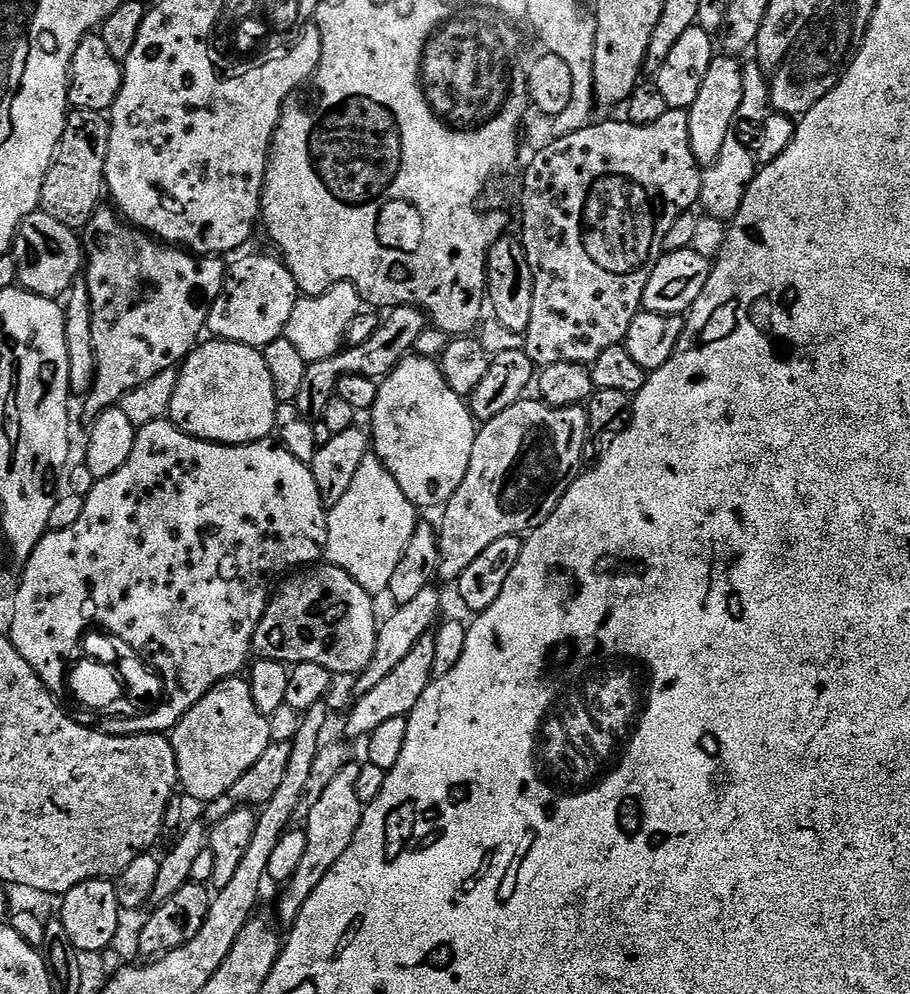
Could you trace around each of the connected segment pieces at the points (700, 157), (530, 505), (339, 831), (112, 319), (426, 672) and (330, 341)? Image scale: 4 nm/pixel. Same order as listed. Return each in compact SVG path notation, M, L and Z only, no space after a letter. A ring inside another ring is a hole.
M717 55L710 62L710 70L706 70L698 98L694 98L692 107L687 109L690 146L694 150L694 158L701 166L715 163L728 136L733 135L732 123L737 122L740 107L743 106L743 68L744 64L737 57Z
M539 398L519 400L510 410L502 410L494 418L479 425L474 438L474 450L470 454L470 466L462 486L454 490L447 504L443 505L444 525L439 525L440 569L439 579L455 582L460 579L462 570L491 546L498 538L507 536L523 537L540 528L550 514L562 502L566 490L582 474L584 464L584 447L589 447L588 410L587 407L551 408Z
M359 763L347 764L331 780L330 786L326 786L322 798L318 798L318 802L314 802L314 806L307 809L308 825L303 829L306 834L306 851L301 864L298 865L298 870L294 870L294 874L283 885L284 893L281 894L280 901L276 904L277 917L275 916L275 919L281 925L284 923L284 926L290 926L296 921L302 906L306 906L306 898L310 898L310 894L314 894L314 890L318 890L322 878L326 878L326 874L330 874L330 870L334 870L334 862L338 862L338 858L342 858L342 854L346 854L350 842L354 842L354 834L362 822L362 814L366 807L358 798L356 789L359 774Z
M101 206L94 214L94 218L90 218L90 222L83 228L82 247L86 257L86 276L88 272L86 283L88 293L90 294L90 310L92 311L92 325L94 326L94 354L96 355L96 381L92 384L92 389L88 392L88 395L83 397L82 400L85 421L91 422L97 416L101 416L108 408L117 407L121 398L130 390L142 386L142 382L150 382L150 378L155 378L156 375L162 374L162 370L176 368L192 352L193 348L197 347L198 341L201 339L201 337L199 338L200 331L203 333L207 329L208 315L224 285L226 264L223 264L223 259L214 256L196 255L183 247L161 242L149 236L147 232L132 227L120 215L119 211L113 210L108 206Z
M432 634L418 638L414 650L410 650L410 654L406 654L406 658L402 658L400 665L381 684L374 686L374 690L370 690L355 701L357 704L349 710L348 721L344 724L346 735L366 738L374 730L378 730L378 726L382 726L382 722L387 722L390 718L412 715L412 711L418 706L418 698L422 698L422 694L426 694L429 684L434 679L432 671L434 670L435 642L436 637Z
M335 284L321 296L304 296L297 300L294 314L284 335L297 348L298 354L309 362L328 359L345 347L348 327L362 311L362 301L355 284Z

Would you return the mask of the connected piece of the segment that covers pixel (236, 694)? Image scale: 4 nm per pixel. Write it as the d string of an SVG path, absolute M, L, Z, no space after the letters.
M233 678L214 685L170 733L174 758L178 766L179 787L196 800L217 800L273 743L268 717L254 706L247 679Z

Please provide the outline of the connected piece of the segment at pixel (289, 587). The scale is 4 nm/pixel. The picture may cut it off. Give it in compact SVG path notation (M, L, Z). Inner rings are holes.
M325 563L323 566L309 567L307 570L301 571L299 574L289 575L287 579L288 578L289 580L286 581L284 585L282 585L283 583L279 585L278 594L273 595L271 599L269 599L268 609L265 610L262 622L258 626L258 630L256 631L256 633L254 634L254 638L252 639L252 646L255 655L266 660L282 660L285 664L289 666L293 664L301 664L302 662L314 662L318 666L326 666L326 670L335 674L337 677L346 675L348 672L348 668L354 667L353 669L355 669L357 667L356 652L367 653L369 651L370 632L368 636L368 628L373 627L372 629L375 629L378 624L378 619L376 620L376 608L374 605L372 605L373 597L366 590L362 590L362 586L358 586L358 582L354 582L354 578L350 578L350 574L346 574L346 570L336 568L329 563Z

